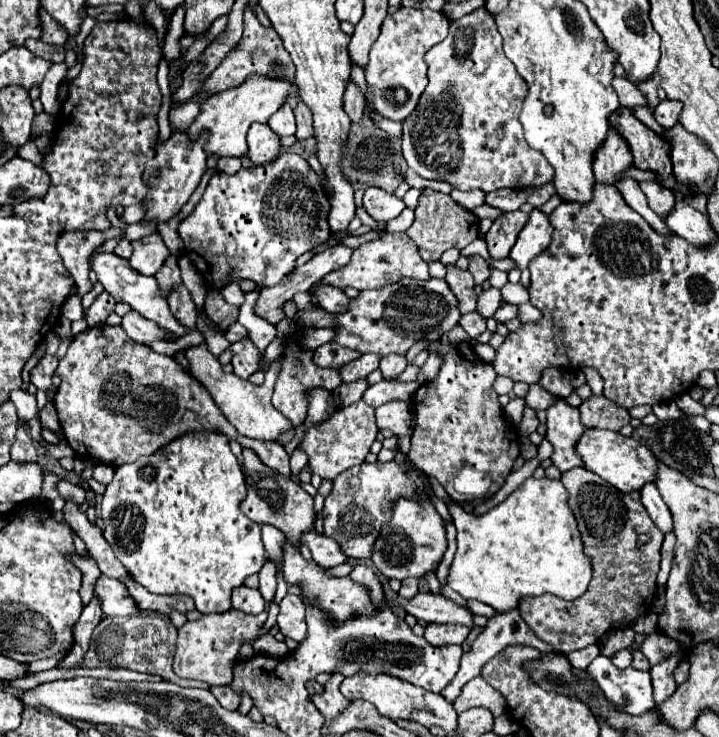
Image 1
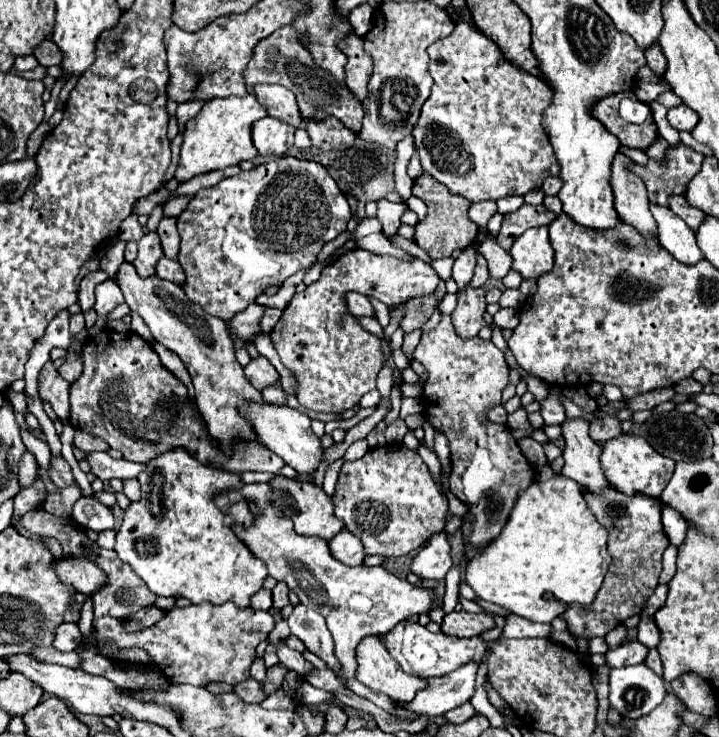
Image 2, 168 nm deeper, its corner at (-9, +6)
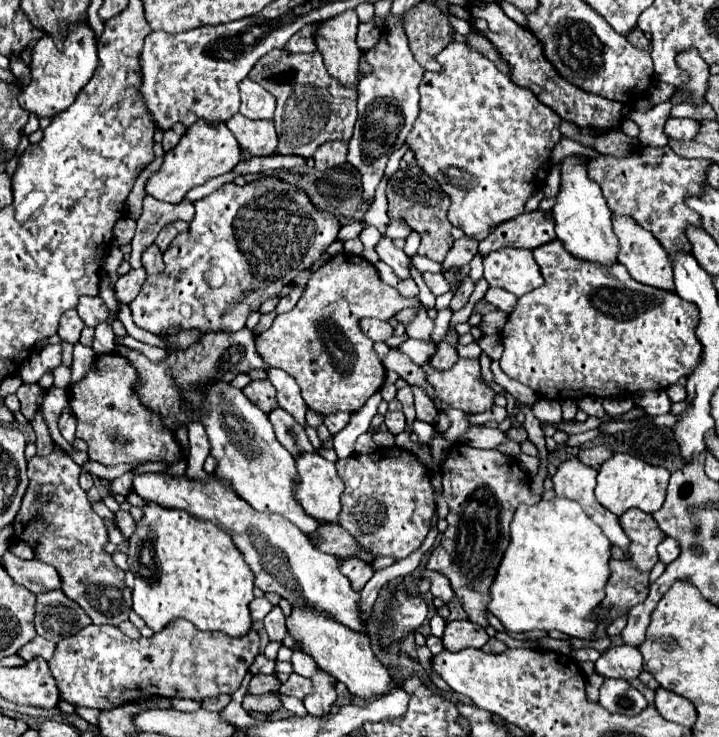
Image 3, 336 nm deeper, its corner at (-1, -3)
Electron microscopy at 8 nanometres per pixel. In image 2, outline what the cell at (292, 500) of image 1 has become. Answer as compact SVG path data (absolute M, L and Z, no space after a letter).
M283 475L273 477L269 481L269 487L271 487L271 497L273 497L271 507L279 507L279 511L283 511L283 515L287 515L295 523L297 533L331 539L333 535L337 535L343 529L343 521L339 521L333 515L333 503L321 487L317 487L313 483L295 481L295 479L289 479L289 477L283 477Z

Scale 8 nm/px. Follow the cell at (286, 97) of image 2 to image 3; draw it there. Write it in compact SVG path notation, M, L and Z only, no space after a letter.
M251 78L239 82L239 94L241 94L241 114L251 120L273 120L275 112L275 96L271 96L267 90L263 90L257 82Z

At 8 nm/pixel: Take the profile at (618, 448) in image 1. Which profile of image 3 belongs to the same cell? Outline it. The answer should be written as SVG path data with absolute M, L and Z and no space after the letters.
M613 454L607 464L599 468L595 498L601 506L611 510L615 516L621 516L629 508L639 508L647 514L657 512L663 506L665 490L667 490L669 472L659 466L651 466L631 454Z

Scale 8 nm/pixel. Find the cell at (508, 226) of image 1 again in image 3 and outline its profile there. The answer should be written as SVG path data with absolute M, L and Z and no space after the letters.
M541 210L525 212L525 214L517 216L515 220L507 220L503 224L499 224L487 236L487 240L479 242L477 252L481 256L487 256L489 252L501 250L505 246L535 250L537 246L543 246L543 244L555 240L553 226L555 226L555 222L551 220L549 212L541 212Z

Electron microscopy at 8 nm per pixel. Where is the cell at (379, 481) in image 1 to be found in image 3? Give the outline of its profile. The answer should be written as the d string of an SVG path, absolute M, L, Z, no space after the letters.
M377 448L371 454L353 454L337 460L337 474L345 484L339 524L377 556L409 556L425 540L435 510L429 468L401 448Z

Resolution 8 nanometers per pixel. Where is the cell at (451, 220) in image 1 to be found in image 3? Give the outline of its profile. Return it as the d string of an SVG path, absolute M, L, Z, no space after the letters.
M409 164L407 170L397 170L395 178L387 182L387 216L391 220L403 220L411 230L419 232L421 236L421 254L429 256L435 262L443 262L453 238L449 234L449 230L453 228L447 220L447 210L449 210L449 196L439 188L439 184L435 180L431 180L431 176L427 176L417 164Z

